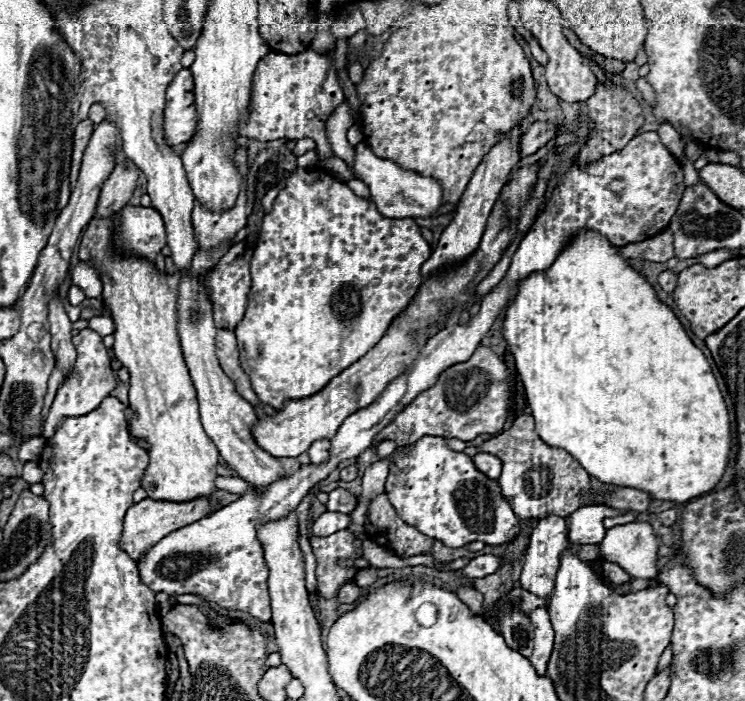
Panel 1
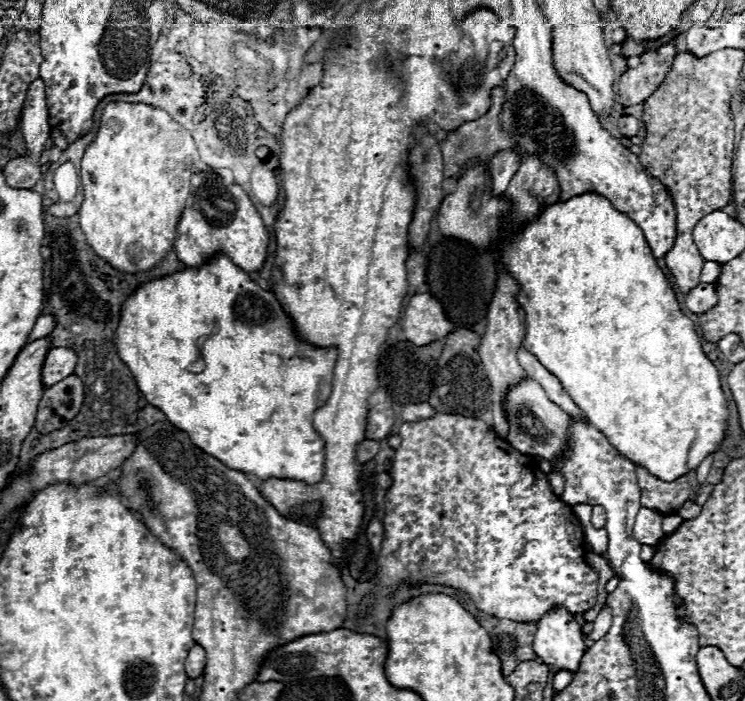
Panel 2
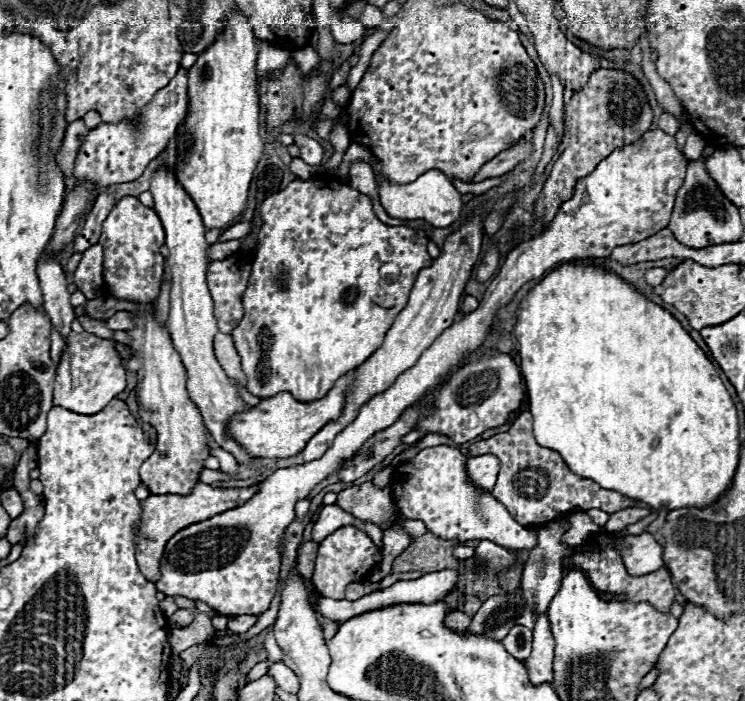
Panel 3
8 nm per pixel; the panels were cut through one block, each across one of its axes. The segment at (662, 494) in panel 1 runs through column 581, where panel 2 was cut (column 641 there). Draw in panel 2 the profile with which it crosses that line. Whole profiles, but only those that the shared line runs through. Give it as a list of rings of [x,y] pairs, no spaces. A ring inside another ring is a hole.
[[[480,164],[470,166],[456,184],[456,190],[452,194],[448,194],[440,208],[438,208],[438,228],[444,236],[452,236],[458,240],[466,240],[476,248],[488,246],[498,254],[498,262],[504,266],[504,270],[514,276],[514,280],[518,280],[518,296],[516,302],[518,306],[524,310],[526,314],[526,338],[524,338],[524,348],[528,352],[534,352],[534,356],[538,356],[540,364],[548,370],[554,372],[554,376],[558,376],[562,388],[566,388],[568,396],[578,404],[578,408],[584,410],[588,422],[592,426],[596,426],[606,438],[608,442],[622,454],[626,456],[630,462],[644,466],[646,470],[650,470],[654,476],[672,482],[678,476],[684,476],[688,470],[698,468],[698,464],[710,454],[716,452],[722,438],[724,438],[724,428],[726,428],[726,416],[728,416],[728,408],[726,408],[726,396],[722,392],[722,384],[720,384],[720,372],[718,368],[710,362],[710,358],[704,354],[702,350],[702,342],[698,338],[696,326],[690,318],[686,318],[680,312],[676,294],[672,290],[672,284],[668,282],[668,278],[664,276],[664,272],[658,268],[656,258],[652,256],[642,230],[636,226],[634,220],[630,220],[626,214],[618,212],[604,196],[596,194],[596,192],[584,192],[582,196],[574,196],[566,202],[556,202],[556,204],[546,204],[544,210],[540,212],[540,216],[528,224],[522,226],[522,230],[516,232],[516,236],[512,238],[500,238],[502,234],[502,224],[506,224],[506,216],[510,212],[510,202],[506,200],[506,196],[494,196],[492,194],[492,176],[488,174],[488,170]]]

